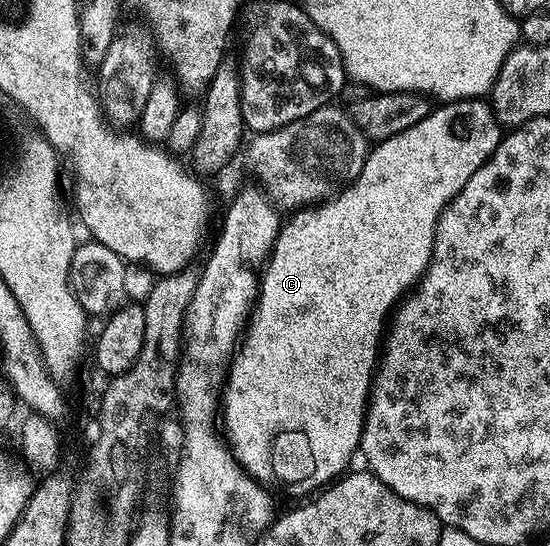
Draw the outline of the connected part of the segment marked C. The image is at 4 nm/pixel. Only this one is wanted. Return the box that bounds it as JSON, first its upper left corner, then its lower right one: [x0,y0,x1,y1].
[222,100,502,496]

